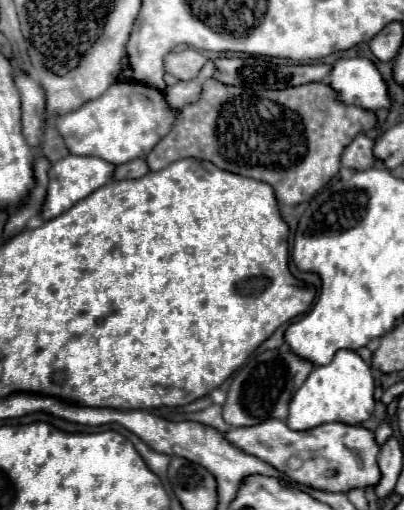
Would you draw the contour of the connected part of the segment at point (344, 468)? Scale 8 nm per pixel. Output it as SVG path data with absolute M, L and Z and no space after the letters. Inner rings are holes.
M267 419L253 427L235 427L225 435L233 447L263 459L291 481L307 487L325 491L349 491L353 487L367 487L379 481L379 447L373 433L359 425L325 423L307 431L291 431L283 421Z

